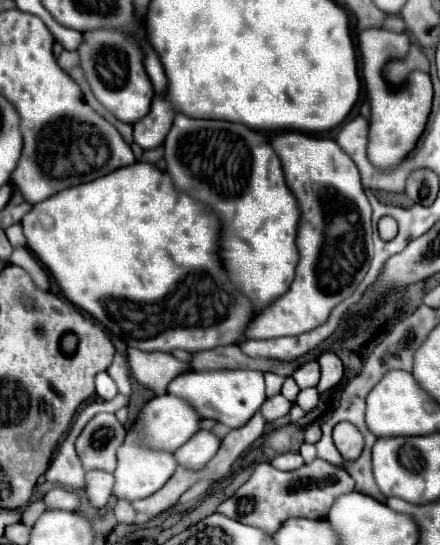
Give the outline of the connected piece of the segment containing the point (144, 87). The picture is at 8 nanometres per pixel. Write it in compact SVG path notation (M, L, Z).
M97 29L83 35L85 39L79 47L81 67L93 89L93 95L123 123L135 123L145 117L149 113L155 91L143 69L143 51L137 39L115 29Z

